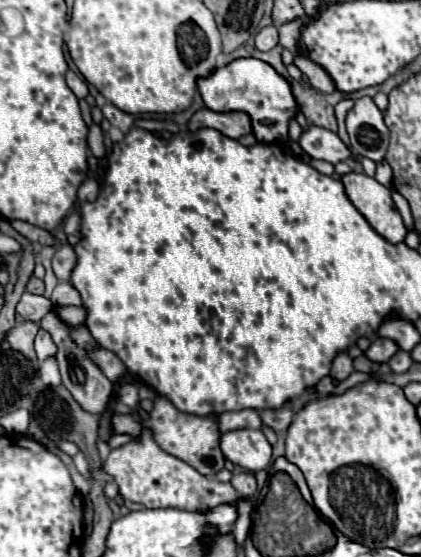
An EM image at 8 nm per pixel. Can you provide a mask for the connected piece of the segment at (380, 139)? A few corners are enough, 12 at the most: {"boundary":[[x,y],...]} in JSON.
{"boundary":[[372,98],[346,116],[356,156],[384,160],[388,128]]}

